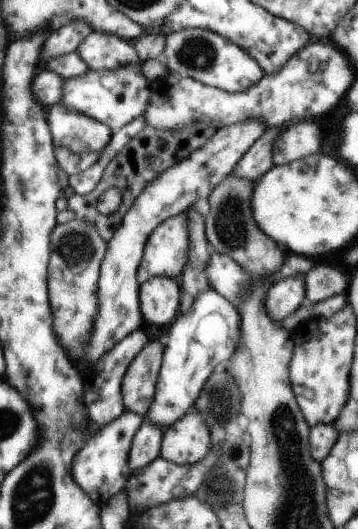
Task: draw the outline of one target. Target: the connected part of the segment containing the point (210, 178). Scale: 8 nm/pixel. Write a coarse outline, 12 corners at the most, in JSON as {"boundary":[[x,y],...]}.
{"boundary":[[246,119],[160,173],[100,265],[84,373],[145,327],[137,272],[148,237],[204,203],[266,129]]}

